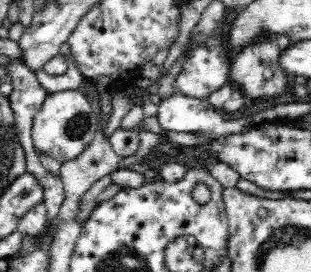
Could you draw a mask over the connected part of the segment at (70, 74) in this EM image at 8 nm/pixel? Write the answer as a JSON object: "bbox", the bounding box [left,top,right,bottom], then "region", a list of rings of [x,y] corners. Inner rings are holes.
{"bbox":[36,42,84,94],"region":[[[68,42],[62,44],[59,55],[65,60],[67,70],[59,76],[47,75],[42,69],[36,70],[36,77],[49,94],[59,93],[59,91],[77,90],[84,82],[77,66],[75,65],[73,55]]]}

